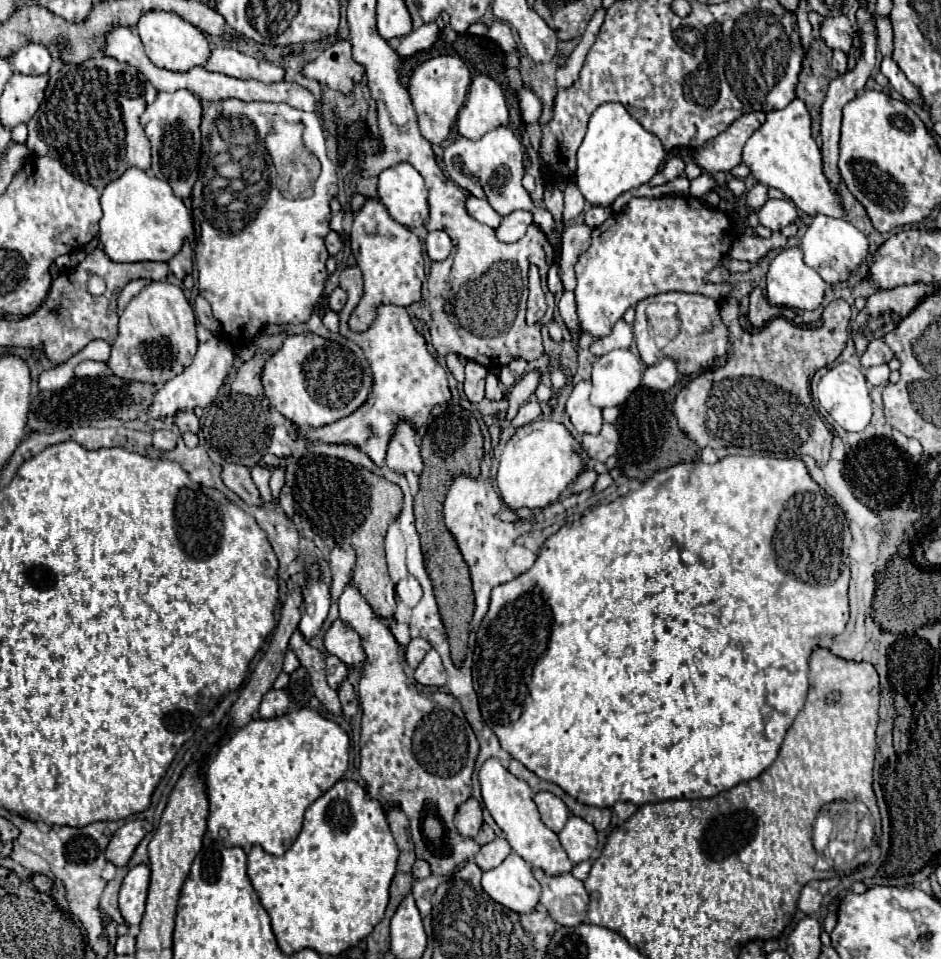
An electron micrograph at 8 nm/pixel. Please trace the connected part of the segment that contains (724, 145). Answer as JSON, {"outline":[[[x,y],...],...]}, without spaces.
{"outline":[[[748,112],[740,120],[736,120],[726,132],[718,134],[702,148],[694,150],[696,164],[710,174],[716,172],[730,172],[738,164],[742,164],[742,146],[762,126],[766,120],[764,112]]]}

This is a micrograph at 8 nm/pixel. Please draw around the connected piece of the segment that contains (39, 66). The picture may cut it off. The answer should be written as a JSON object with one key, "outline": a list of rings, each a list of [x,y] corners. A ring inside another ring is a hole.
{"outline":[[[28,42],[12,56],[12,64],[14,70],[22,74],[46,74],[52,64],[52,56],[46,46],[38,42]]]}

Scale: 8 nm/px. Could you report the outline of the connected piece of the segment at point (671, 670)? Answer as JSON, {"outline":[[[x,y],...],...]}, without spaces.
{"outline":[[[726,456],[716,463],[704,463],[700,459],[694,462],[680,462],[666,470],[656,472],[640,490],[630,492],[626,496],[620,496],[614,502],[602,504],[588,514],[584,514],[578,522],[562,526],[556,534],[552,534],[540,548],[540,554],[534,562],[534,566],[516,576],[512,582],[500,584],[492,590],[490,608],[486,618],[482,620],[478,628],[476,648],[474,648],[474,690],[478,694],[480,712],[488,728],[496,734],[502,748],[520,764],[524,764],[530,772],[534,772],[538,778],[558,784],[566,794],[576,798],[580,804],[596,806],[596,808],[612,808],[616,802],[632,802],[636,806],[664,802],[664,800],[696,800],[696,798],[712,798],[720,794],[722,790],[730,790],[736,784],[744,780],[758,778],[778,756],[778,750],[782,746],[782,740],[792,726],[796,714],[802,710],[806,692],[808,692],[808,658],[814,646],[818,646],[820,638],[826,634],[840,634],[844,632],[844,626],[848,622],[848,580],[850,580],[850,564],[846,554],[846,536],[848,536],[848,524],[844,518],[844,512],[836,504],[832,496],[828,496],[810,476],[802,460],[798,458],[762,458],[762,456]]]}

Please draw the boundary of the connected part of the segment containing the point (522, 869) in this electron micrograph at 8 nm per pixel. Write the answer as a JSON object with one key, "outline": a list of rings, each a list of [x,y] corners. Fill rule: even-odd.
{"outline":[[[516,852],[500,866],[482,874],[482,890],[494,898],[494,902],[516,914],[534,912],[540,900],[540,884],[532,874],[530,864]]]}

